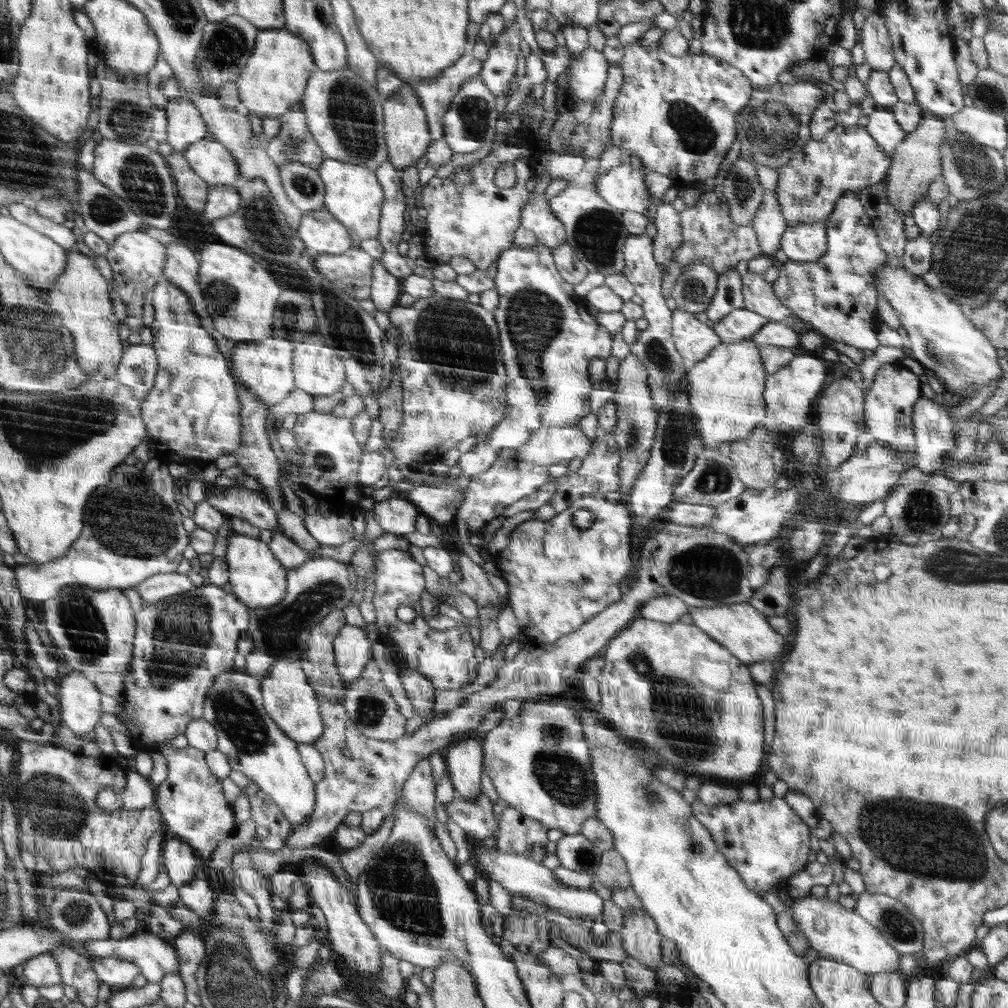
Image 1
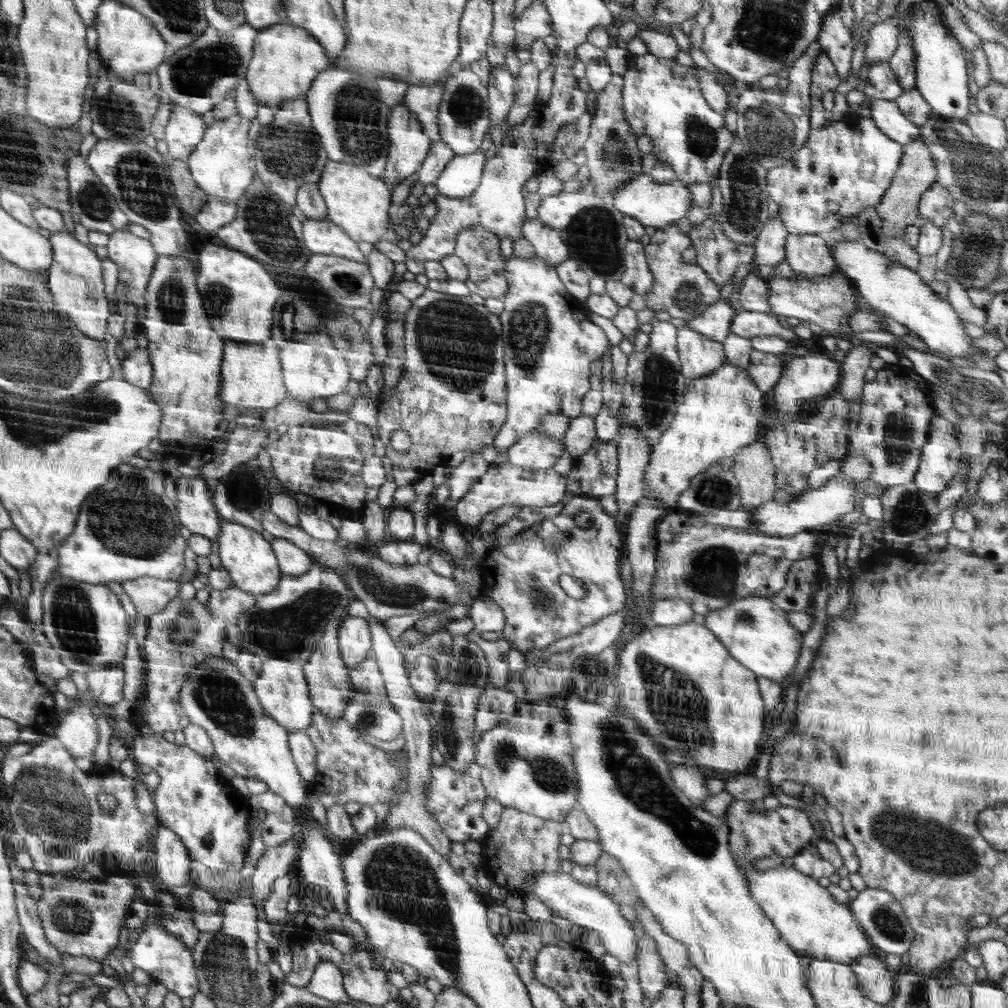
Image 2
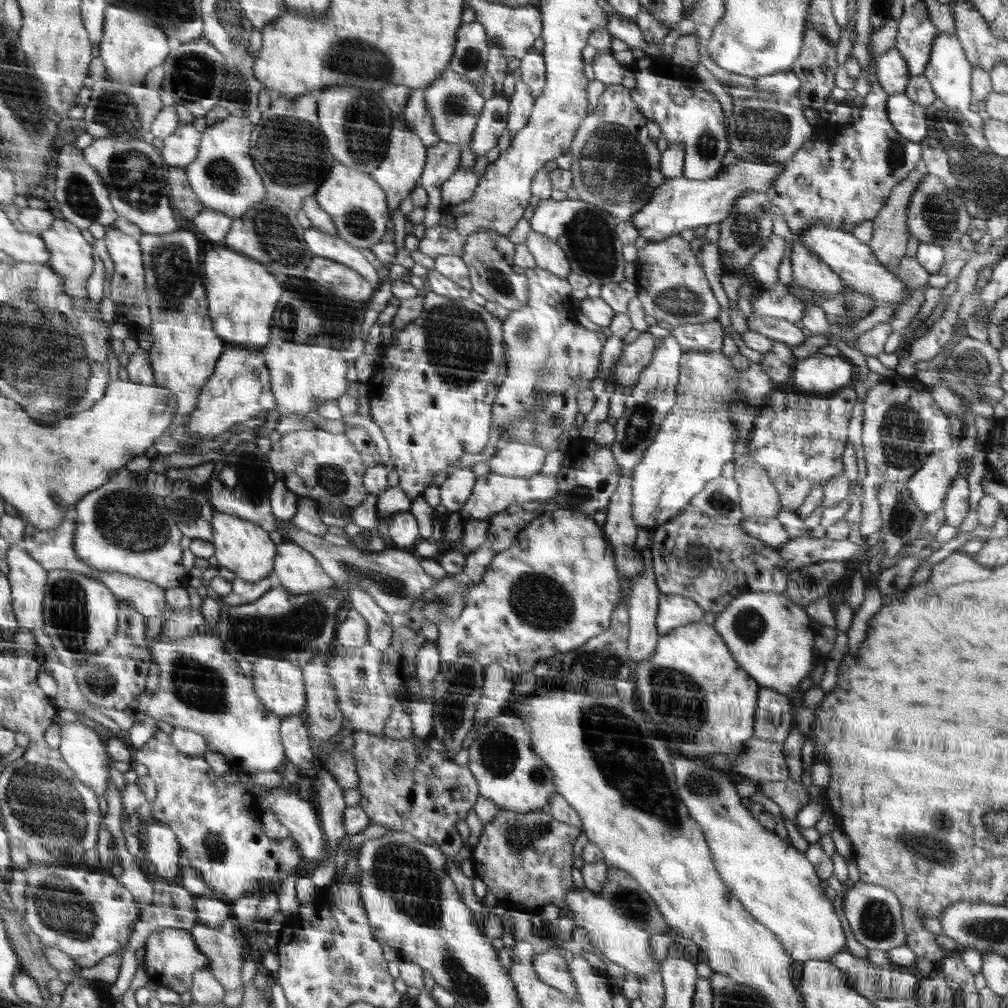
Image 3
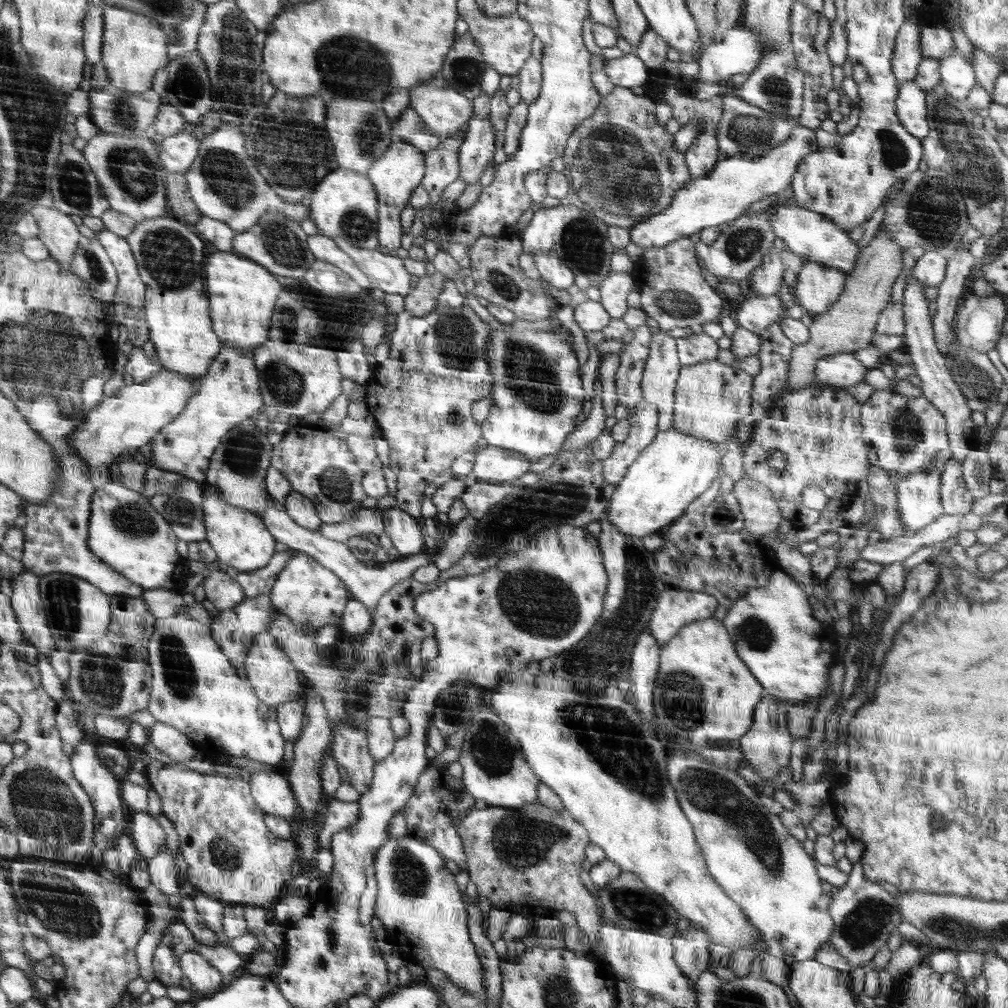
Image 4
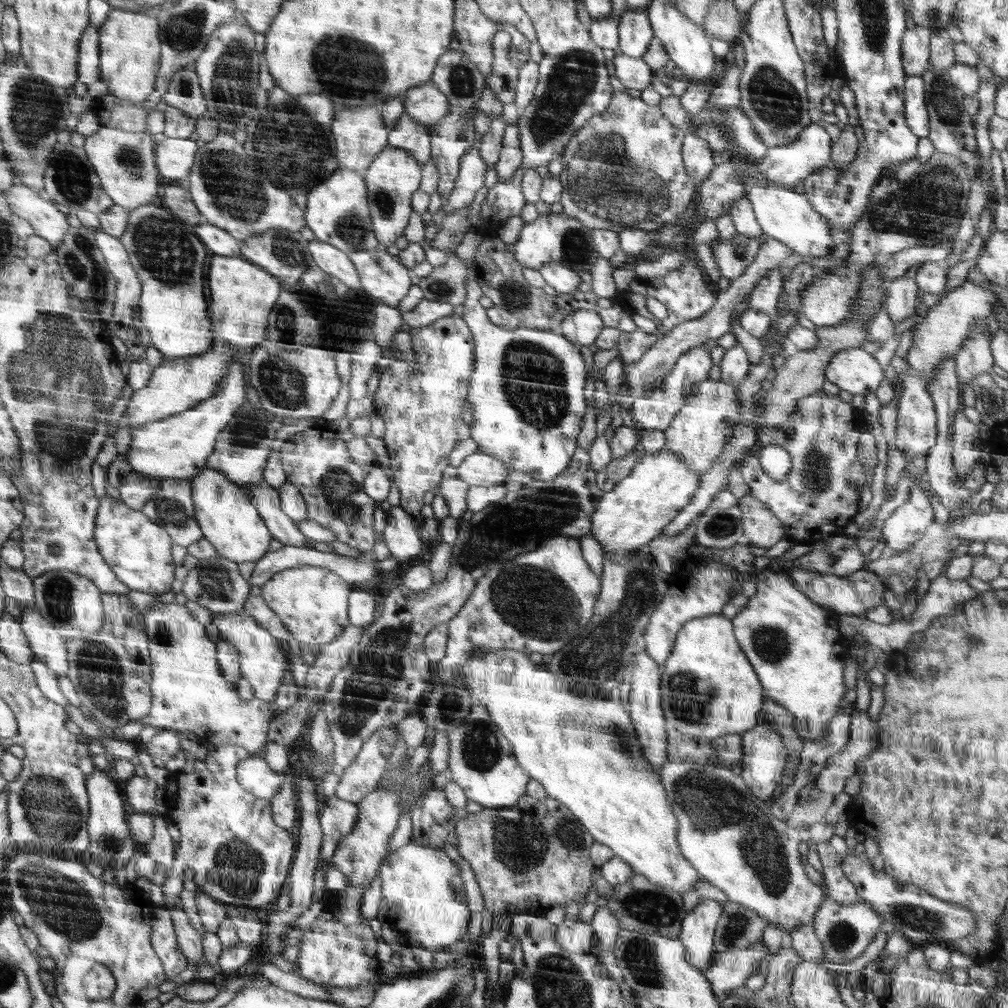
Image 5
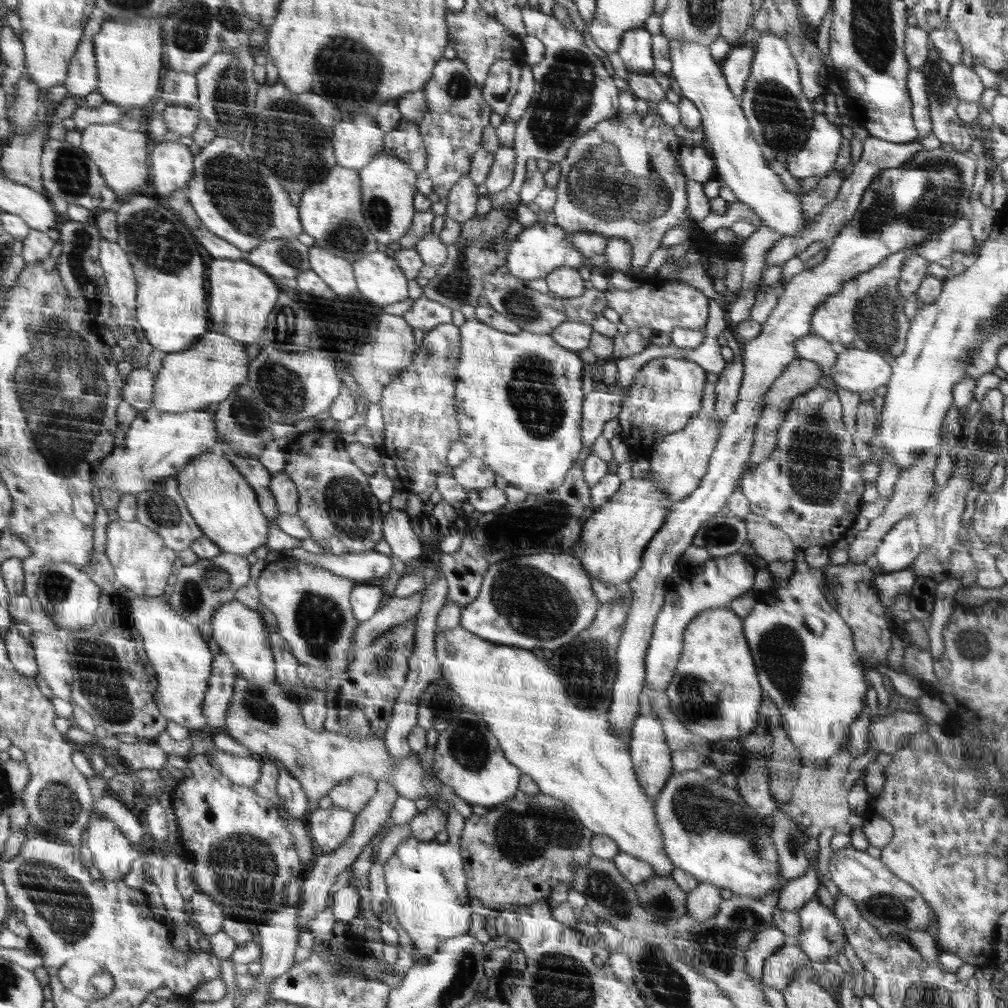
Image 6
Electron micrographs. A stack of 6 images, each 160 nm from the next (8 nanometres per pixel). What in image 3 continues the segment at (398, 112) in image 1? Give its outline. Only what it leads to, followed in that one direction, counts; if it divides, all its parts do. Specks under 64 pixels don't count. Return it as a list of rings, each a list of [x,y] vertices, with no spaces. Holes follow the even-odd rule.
[[[400,113],[393,119],[392,141],[388,157],[374,170],[374,180],[382,182],[382,190],[385,191],[389,210],[399,208],[400,202],[416,189],[416,182],[421,180],[421,174],[425,170],[425,161],[428,159],[428,148],[422,143],[421,138],[414,134],[405,123],[403,114]]]

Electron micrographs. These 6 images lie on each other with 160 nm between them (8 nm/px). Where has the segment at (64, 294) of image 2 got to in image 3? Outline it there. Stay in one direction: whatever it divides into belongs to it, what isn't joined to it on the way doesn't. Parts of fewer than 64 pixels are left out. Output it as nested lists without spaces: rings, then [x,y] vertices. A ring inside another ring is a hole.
[[[55,218],[53,225],[40,234],[45,241],[45,245],[49,249],[49,262],[48,265],[53,267],[58,274],[61,274],[63,282],[66,282],[65,292],[72,298],[73,306],[76,308],[82,306],[88,298],[86,292],[86,280],[92,274],[94,268],[94,260],[92,260],[92,248],[90,244],[82,238],[80,230],[69,219]]]

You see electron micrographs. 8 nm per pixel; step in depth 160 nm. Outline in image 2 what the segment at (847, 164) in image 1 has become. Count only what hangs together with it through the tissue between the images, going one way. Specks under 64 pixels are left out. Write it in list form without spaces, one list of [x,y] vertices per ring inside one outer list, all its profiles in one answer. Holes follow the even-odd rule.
[[[861,118],[855,126],[832,119],[830,126],[822,130],[811,130],[806,143],[781,167],[767,172],[769,197],[779,206],[779,217],[789,234],[820,234],[840,226],[848,217],[856,217],[868,207],[878,206],[881,196],[890,186],[894,173],[902,159],[904,146],[887,138],[871,119]]]

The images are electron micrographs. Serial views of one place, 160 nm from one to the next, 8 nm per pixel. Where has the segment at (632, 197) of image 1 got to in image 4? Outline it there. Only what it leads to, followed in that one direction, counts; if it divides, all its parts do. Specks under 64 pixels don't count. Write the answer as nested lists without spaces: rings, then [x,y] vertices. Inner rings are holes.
[[[798,125],[788,140],[760,159],[732,156],[718,162],[708,177],[688,181],[673,198],[672,205],[656,216],[645,218],[629,229],[630,240],[644,249],[661,247],[679,238],[696,238],[703,228],[717,226],[746,213],[750,204],[788,188],[798,163],[820,150],[814,129]]]

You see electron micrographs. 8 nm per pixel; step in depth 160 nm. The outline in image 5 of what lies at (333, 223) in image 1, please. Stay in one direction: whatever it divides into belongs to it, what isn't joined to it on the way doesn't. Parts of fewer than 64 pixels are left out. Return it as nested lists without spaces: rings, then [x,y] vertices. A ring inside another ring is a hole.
[[[318,239],[311,240],[309,244],[309,251],[316,266],[320,266],[326,274],[339,278],[344,286],[361,288],[360,274],[345,251],[338,250],[338,247],[330,243],[320,242]]]

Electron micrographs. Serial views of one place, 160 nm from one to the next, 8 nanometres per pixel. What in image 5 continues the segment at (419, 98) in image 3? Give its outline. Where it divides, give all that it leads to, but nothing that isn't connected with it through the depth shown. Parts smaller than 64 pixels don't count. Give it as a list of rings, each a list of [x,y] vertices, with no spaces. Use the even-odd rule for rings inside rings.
[[[404,113],[389,131],[389,147],[406,150],[420,164],[424,164],[430,156],[429,128],[415,121],[409,114]]]

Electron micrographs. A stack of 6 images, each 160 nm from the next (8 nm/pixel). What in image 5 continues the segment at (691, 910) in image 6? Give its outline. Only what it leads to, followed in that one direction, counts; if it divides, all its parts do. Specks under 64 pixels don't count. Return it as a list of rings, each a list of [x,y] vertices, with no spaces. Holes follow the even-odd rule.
[[[704,898],[697,901],[692,911],[684,917],[678,939],[684,943],[690,964],[698,971],[706,970],[711,964],[717,922],[722,911],[722,903]]]

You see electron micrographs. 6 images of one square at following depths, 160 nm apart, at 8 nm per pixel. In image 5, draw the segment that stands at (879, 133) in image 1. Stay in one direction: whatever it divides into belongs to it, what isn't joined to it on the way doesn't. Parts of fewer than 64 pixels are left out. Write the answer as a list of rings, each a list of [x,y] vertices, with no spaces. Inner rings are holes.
[[[907,76],[905,80],[904,116],[906,124],[918,138],[927,137],[930,132],[929,116],[926,110],[924,84],[921,76]]]

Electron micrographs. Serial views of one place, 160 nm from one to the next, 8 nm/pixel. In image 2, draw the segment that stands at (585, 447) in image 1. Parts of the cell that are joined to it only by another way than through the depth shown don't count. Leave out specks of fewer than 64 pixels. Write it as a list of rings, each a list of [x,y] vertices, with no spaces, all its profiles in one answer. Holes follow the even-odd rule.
[[[533,431],[504,451],[508,454],[508,463],[543,471],[553,468],[558,457],[564,454],[565,446],[563,440],[557,441],[546,433]]]

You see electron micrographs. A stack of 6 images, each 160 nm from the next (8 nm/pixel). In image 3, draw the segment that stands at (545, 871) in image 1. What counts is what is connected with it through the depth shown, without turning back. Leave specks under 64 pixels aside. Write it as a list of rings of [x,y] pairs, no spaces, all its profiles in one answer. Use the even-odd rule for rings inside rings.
[[[576,887],[565,896],[565,906],[569,906],[573,921],[590,934],[596,951],[626,969],[628,974],[640,978],[652,972],[660,972],[660,964],[650,955],[648,932],[620,914],[610,900],[598,892]]]

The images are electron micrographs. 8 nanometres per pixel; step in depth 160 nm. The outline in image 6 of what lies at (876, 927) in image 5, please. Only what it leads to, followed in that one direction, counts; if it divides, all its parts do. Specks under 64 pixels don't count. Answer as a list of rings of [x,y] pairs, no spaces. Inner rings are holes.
[[[817,897],[810,899],[798,910],[801,933],[796,936],[798,946],[808,955],[811,962],[824,963],[844,952],[847,943],[842,921],[833,910],[822,905]]]

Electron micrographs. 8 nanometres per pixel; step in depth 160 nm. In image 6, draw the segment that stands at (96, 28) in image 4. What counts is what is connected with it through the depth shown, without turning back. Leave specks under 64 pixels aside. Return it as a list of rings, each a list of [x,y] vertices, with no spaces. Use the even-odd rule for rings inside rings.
[[[86,36],[70,62],[69,74],[63,83],[70,95],[85,97],[97,90],[98,72],[92,40],[92,37]]]

